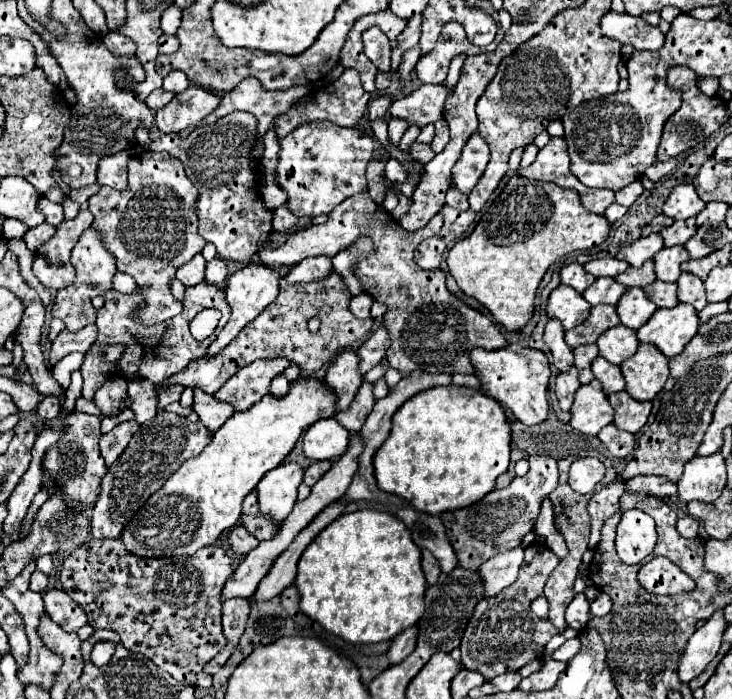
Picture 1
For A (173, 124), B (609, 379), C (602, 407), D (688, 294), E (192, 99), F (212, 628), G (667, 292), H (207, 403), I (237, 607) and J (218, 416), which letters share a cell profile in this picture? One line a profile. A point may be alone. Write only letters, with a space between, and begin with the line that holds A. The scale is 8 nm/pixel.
A E
B
C
D
F
G
H J
I

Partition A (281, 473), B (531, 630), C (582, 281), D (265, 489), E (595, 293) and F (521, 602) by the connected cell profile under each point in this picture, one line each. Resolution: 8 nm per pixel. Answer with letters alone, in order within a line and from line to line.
A D
B F
C
E

